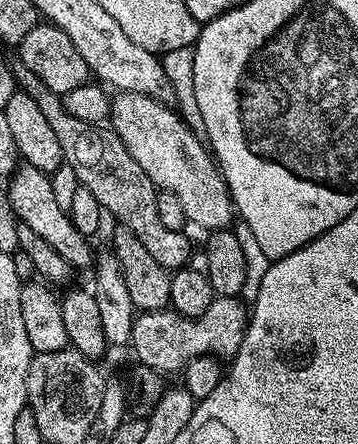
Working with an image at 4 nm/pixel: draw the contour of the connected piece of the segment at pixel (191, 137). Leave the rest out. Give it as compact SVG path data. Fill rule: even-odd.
M116 92L111 99L110 128L115 130L121 143L125 143L129 155L137 159L145 175L153 179L156 190L173 191L173 195L177 195L192 226L200 225L206 231L228 228L236 211L214 156L200 134L195 134L169 106L163 104L167 103L140 93Z

